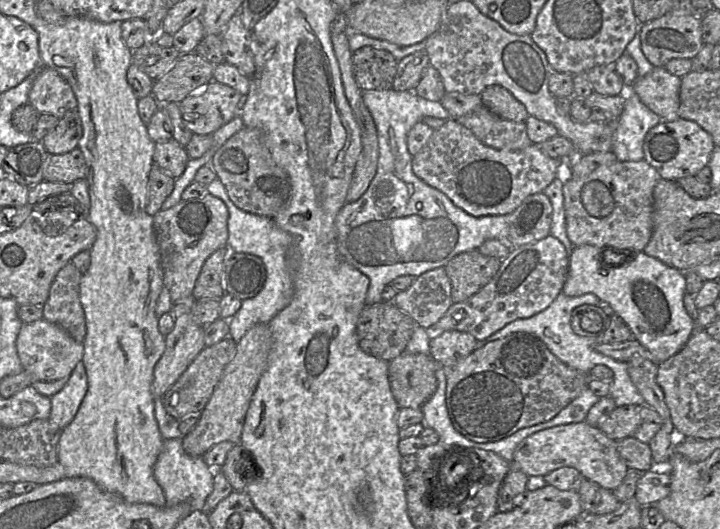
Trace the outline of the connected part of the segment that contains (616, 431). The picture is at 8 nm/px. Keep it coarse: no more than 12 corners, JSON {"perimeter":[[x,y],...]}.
{"perimeter":[[643,405],[617,406],[597,427],[615,441],[633,436]]}

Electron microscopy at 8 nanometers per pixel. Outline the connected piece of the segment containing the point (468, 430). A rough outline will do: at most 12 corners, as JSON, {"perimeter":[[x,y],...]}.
{"perimeter":[[516,332],[443,366],[455,430],[500,441],[588,386]]}

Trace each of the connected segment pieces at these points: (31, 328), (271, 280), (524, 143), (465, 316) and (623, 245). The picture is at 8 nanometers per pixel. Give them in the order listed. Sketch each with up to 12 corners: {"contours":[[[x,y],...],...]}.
{"contours":[[[44,318],[16,348],[31,386],[52,397],[82,361],[83,343]],[[218,178],[228,209],[227,248],[265,266],[261,291],[229,319],[238,343],[292,301],[293,237],[236,207]],[[484,106],[456,121],[484,145],[518,151],[532,144],[525,123]],[[552,235],[512,248],[428,330],[484,340],[546,309],[569,255]],[[644,159],[565,175],[567,236],[643,251],[661,176]]]}

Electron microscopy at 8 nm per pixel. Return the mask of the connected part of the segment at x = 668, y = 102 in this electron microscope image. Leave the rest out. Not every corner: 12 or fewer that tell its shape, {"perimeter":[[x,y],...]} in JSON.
{"perimeter":[[663,67],[631,87],[662,121],[679,118],[681,77]]}

